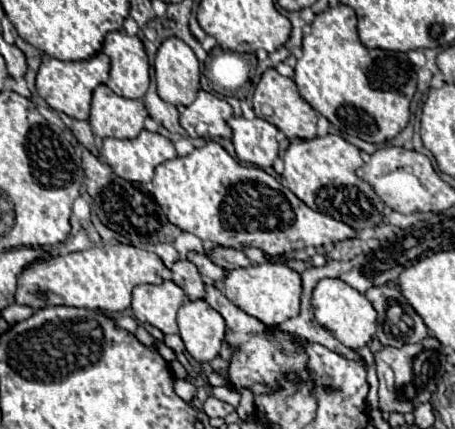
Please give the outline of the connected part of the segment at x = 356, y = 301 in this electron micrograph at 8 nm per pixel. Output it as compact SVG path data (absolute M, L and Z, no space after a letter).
M322 278L316 284L312 292L312 310L316 320L352 350L360 350L362 346L366 346L376 332L376 312L372 304L366 300L366 296L338 278Z

